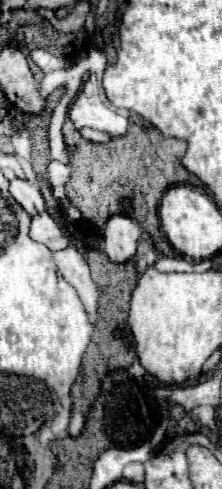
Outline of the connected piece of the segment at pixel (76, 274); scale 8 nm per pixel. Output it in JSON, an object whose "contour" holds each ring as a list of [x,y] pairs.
{"contour":[[[69,246],[61,252],[55,252],[53,258],[55,258],[63,278],[77,290],[87,314],[95,314],[97,302],[99,302],[99,292],[97,292],[97,286],[93,284],[93,280],[89,276],[89,266],[87,266],[85,256],[79,254],[77,248]]]}

